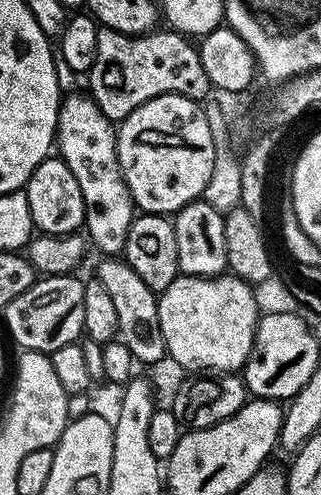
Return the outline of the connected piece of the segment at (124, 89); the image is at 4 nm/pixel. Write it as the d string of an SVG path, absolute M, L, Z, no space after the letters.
M110 27L100 28L99 49L95 57L95 65L87 72L87 79L89 79L87 91L109 120L126 119L131 113L135 113L135 109L139 109L139 105L147 105L147 101L160 95L182 95L198 101L204 101L211 95L209 78L203 69L200 50L193 49L190 55L157 55L157 51L161 51L165 47L164 37L157 34L150 33L134 37L119 33Z

